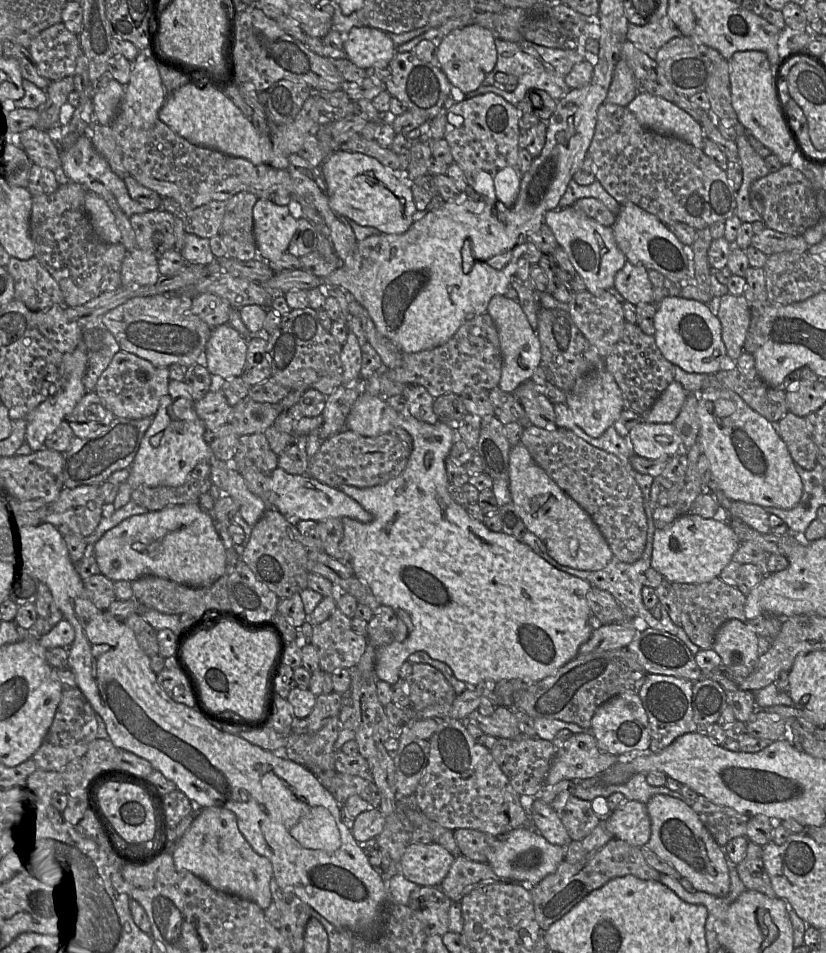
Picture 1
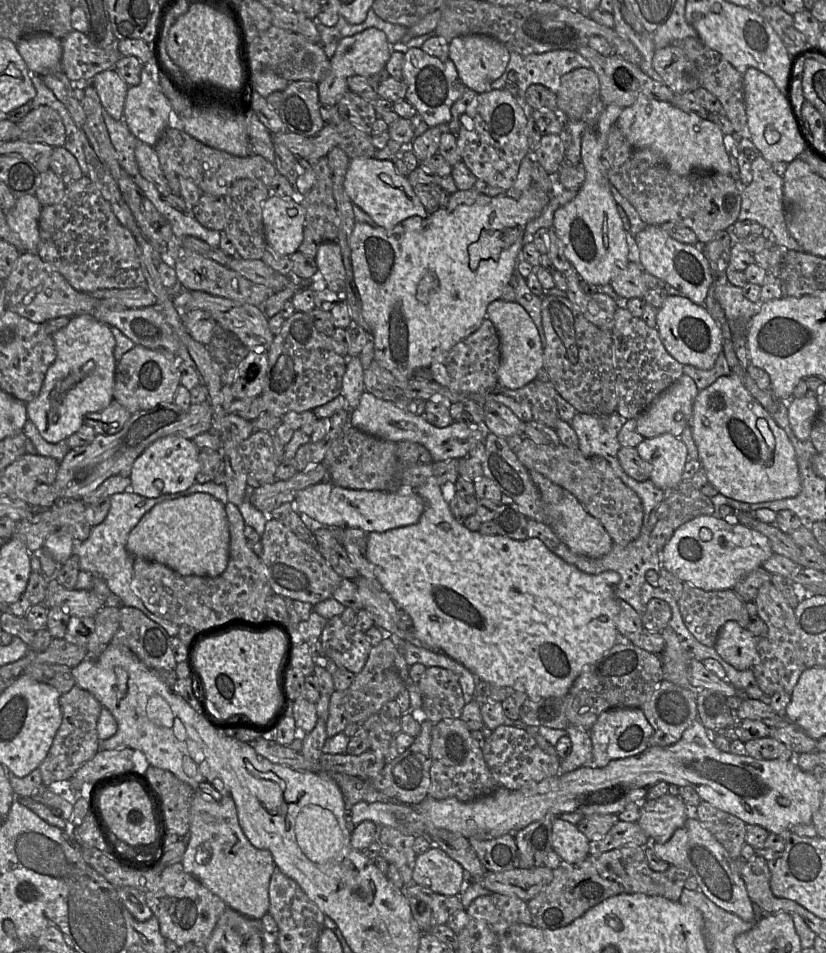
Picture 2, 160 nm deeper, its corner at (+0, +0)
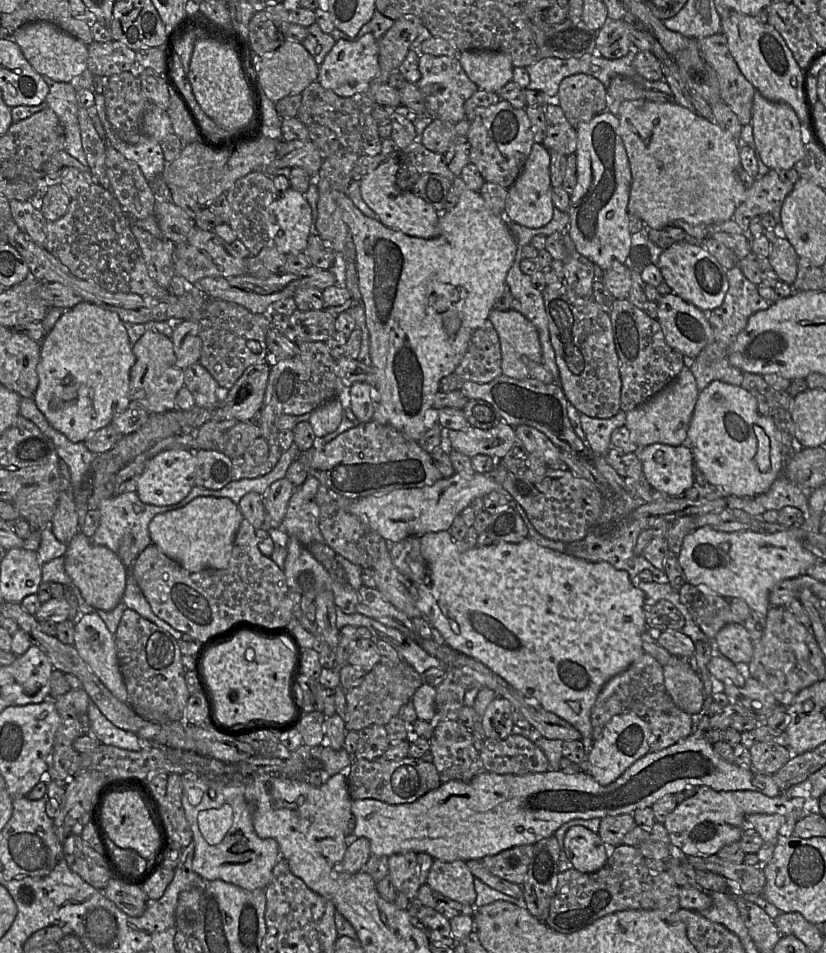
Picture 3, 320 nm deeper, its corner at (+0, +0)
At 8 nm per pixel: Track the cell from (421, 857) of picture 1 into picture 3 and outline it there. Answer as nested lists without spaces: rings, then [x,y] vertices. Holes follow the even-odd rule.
[[[434,859],[426,885],[452,900],[474,905],[477,897],[474,879],[466,861]]]

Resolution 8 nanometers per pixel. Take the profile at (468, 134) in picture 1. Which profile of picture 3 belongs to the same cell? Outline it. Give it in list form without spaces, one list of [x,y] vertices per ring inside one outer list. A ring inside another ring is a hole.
[[[506,100],[486,108],[476,108],[467,134],[469,159],[486,182],[509,189],[520,174],[534,142],[530,121],[525,109],[517,109]]]

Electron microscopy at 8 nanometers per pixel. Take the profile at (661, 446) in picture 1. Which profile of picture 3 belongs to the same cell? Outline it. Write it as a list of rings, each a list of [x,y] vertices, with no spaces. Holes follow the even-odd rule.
[[[654,443],[640,447],[639,458],[643,474],[656,490],[678,497],[692,487],[693,453],[690,447]]]

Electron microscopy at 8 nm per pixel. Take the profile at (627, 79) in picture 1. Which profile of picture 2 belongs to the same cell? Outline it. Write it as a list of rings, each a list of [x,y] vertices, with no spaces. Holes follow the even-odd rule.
[[[614,104],[606,105],[597,121],[585,129],[581,141],[581,162],[586,179],[575,198],[554,213],[552,229],[564,244],[566,258],[581,280],[594,285],[608,284],[632,261],[632,236],[624,229],[602,164],[609,131],[616,125],[623,109]]]

